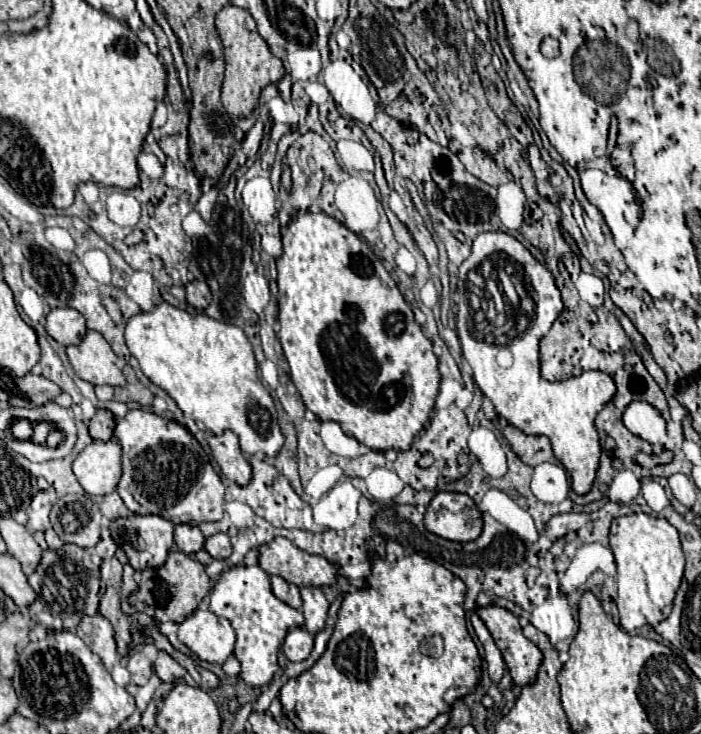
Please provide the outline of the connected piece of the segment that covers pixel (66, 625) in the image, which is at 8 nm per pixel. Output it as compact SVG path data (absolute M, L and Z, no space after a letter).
M65 543L59 551L51 551L51 549L43 551L37 569L27 579L29 579L29 585L35 589L35 593L39 595L39 599L49 607L49 613L55 619L55 625L57 625L57 619L59 619L63 629L73 631L83 615L95 615L97 613L97 605L99 605L101 595L103 595L103 583L101 583L101 577L99 577L99 567L93 565L89 553L79 545Z

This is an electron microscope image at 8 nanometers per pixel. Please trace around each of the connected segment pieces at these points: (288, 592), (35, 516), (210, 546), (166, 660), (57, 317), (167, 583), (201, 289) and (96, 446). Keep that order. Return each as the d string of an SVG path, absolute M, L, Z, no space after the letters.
M277 575L271 577L271 585L273 585L273 593L277 599L281 599L293 609L301 609L301 595L299 595L297 585L291 585L283 577L277 577Z
M49 489L49 491L39 491L31 505L27 507L27 515L29 515L29 521L27 521L27 529L31 533L35 531L45 531L49 527L49 511L53 507L53 503L57 501L55 497L55 491Z
M217 533L205 541L205 551L213 559L227 559L231 555L231 543L227 533Z
M163 651L159 653L159 657L155 661L155 673L163 683L175 683L187 675L187 671L173 657L169 657Z
M51 309L45 323L47 333L61 345L79 345L87 333L85 319L75 309Z
M169 551L167 561L159 569L145 569L141 571L141 579L137 585L137 591L131 593L129 603L151 607L153 617L161 623L173 621L173 623L183 623L203 601L203 597L211 591L211 581L205 575L205 567L195 561L191 555L181 553L181 551Z
M191 281L191 283L187 283L185 285L185 293L187 293L187 303L193 309L203 311L211 303L211 291L209 291L205 281Z
M117 439L93 441L73 461L73 473L87 495L107 495L121 479L121 447Z

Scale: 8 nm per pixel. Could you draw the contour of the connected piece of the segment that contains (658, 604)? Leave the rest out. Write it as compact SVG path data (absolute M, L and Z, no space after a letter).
M631 513L611 523L609 543L617 563L617 607L621 627L633 631L643 625L659 625L671 613L684 574L685 555L681 551L677 529L663 517Z

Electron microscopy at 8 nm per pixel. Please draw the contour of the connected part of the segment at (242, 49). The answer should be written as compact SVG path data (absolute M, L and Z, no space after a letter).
M227 5L217 13L215 27L225 47L225 65L227 65L225 77L223 77L223 89L221 89L221 103L225 111L231 115L233 123L241 127L243 131L249 131L259 117L257 101L259 101L261 89L267 87L269 83L277 83L285 75L285 69L281 59L277 59L269 51L267 43L263 43L263 39L259 37L255 29L255 21L247 11L235 5Z

